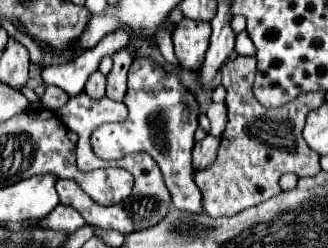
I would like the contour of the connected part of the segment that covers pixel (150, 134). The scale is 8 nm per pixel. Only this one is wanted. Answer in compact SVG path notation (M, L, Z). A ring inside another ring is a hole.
M135 59L129 69L127 95L123 103L129 109L129 117L123 123L101 125L91 135L93 153L101 159L121 159L123 151L147 151L163 171L173 207L189 213L203 213L203 195L193 183L191 167L193 133L197 129L199 115L199 105L195 97L185 91L177 77L165 73L153 61Z

